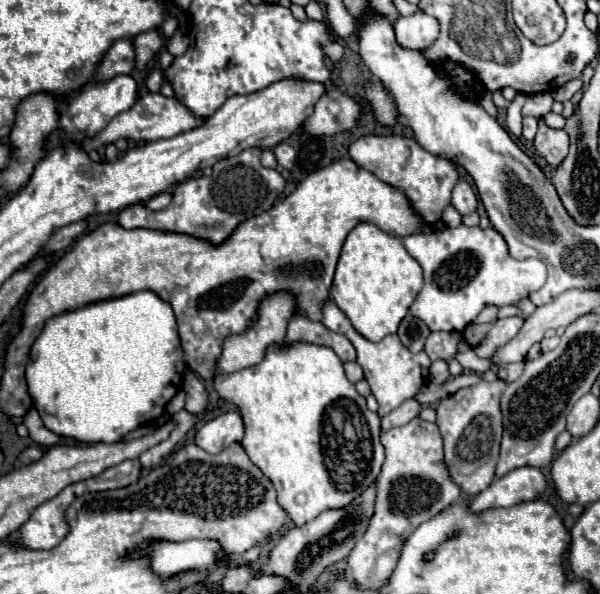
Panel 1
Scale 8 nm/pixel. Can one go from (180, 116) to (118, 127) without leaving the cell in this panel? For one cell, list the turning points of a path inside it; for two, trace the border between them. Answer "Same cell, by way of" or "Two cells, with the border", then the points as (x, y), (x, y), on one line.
Same cell, by way of (138, 121), (131, 121)

